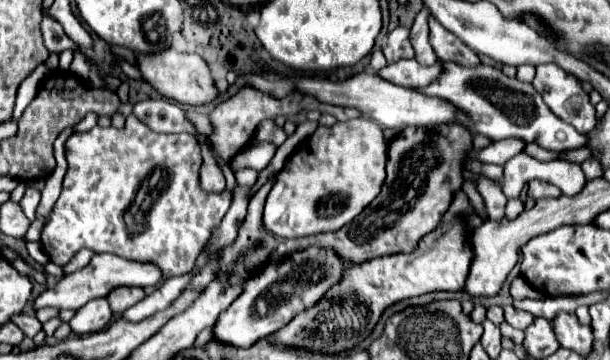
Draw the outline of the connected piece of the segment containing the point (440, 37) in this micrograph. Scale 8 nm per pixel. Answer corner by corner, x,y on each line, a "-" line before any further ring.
430,16
428,24
430,24
430,44
440,60
452,60
462,66
480,64
478,54
466,44
462,44
462,40
458,40
458,36
454,36
450,30
442,28
442,24
434,20
434,16

